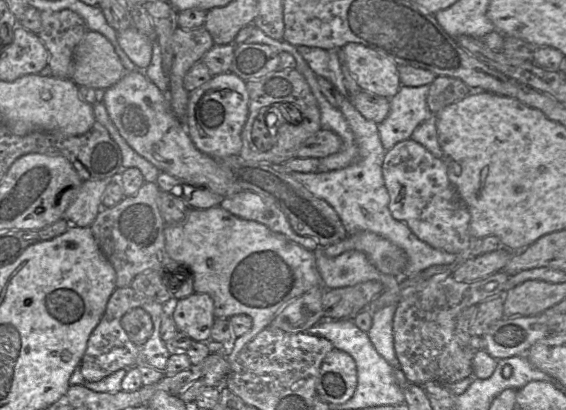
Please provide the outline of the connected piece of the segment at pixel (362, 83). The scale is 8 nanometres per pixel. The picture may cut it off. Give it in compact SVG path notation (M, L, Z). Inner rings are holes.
M357 43L346 44L342 51L361 90L387 99L397 94L402 84L394 61Z

